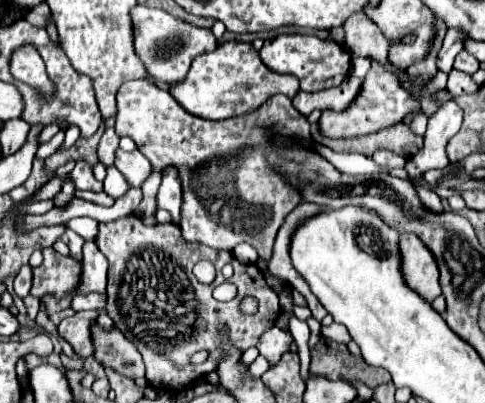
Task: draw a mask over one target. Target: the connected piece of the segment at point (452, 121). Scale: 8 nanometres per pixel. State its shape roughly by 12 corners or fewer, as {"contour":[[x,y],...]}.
{"contour":[[448,101],[428,119],[424,147],[408,159],[412,179],[448,167],[446,143],[462,109]]}

